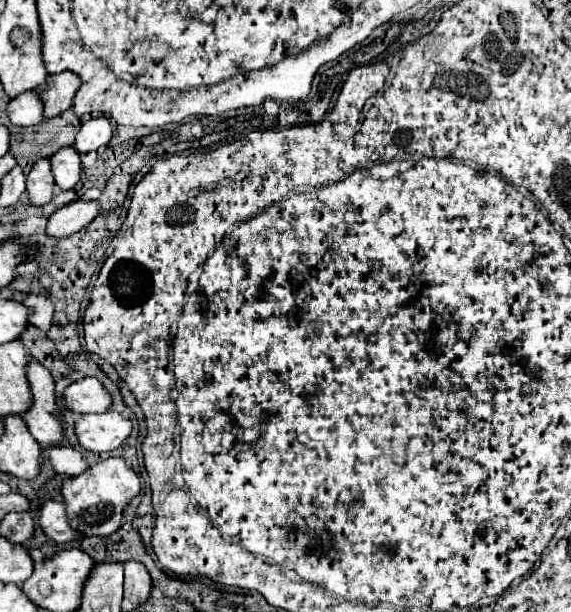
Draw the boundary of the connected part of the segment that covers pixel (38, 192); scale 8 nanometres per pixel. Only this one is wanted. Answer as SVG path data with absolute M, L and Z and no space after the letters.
M49 158L37 160L37 164L33 164L27 176L27 194L31 204L35 206L47 204L53 198L53 192L55 184L53 184L53 172L49 168Z

